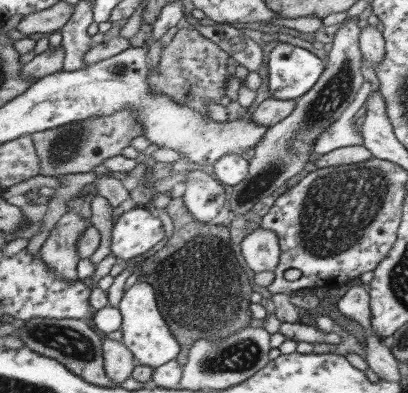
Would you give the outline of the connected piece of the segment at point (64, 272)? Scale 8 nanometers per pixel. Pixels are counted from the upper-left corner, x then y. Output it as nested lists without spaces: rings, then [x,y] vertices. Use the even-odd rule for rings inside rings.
[[[85,210],[66,211],[38,249],[38,256],[43,264],[67,282],[78,279],[76,264],[80,257],[77,255],[76,243],[84,228],[88,227],[89,218],[84,218],[85,213]]]

